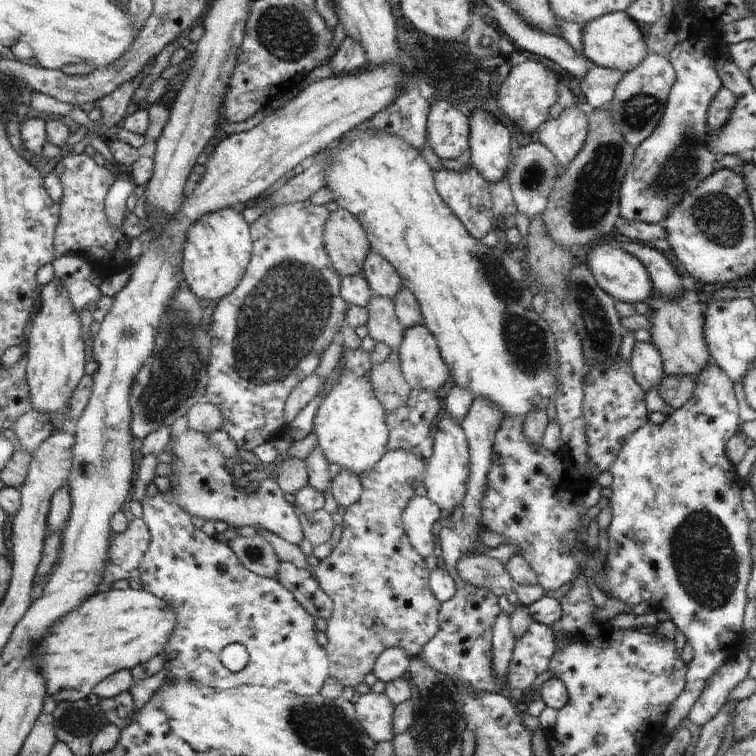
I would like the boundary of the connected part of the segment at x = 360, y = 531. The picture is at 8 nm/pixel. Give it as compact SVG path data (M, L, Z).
M411 450L386 452L376 468L361 476L363 492L357 504L346 506L343 516L343 533L338 545L330 555L319 561L310 571L320 581L321 588L334 602L333 618L326 622L328 643L326 651L330 660L332 678L345 686L359 686L365 676L373 673L377 659L389 648L403 648L411 657L419 656L424 646L433 640L439 631L442 602L430 585L430 570L427 560L421 556L404 527L404 512L417 496L417 488L424 484L428 474L425 459Z

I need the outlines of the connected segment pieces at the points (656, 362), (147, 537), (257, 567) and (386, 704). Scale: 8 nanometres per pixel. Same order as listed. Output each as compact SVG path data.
M635 341L629 358L633 380L643 392L649 392L657 388L659 380L666 376L663 372L661 357L653 344L643 341Z
M143 517L130 522L129 528L123 534L111 536L110 558L107 562L107 573L103 576L103 584L113 586L116 582L127 580L131 570L141 568L151 540L151 531Z
M259 533L254 537L241 535L232 538L229 546L245 568L269 578L276 578L279 570L279 557L271 544Z
M369 691L365 695L360 695L355 706L357 718L360 719L363 730L375 742L392 742L397 736L393 732L393 716L395 716L397 706L387 698L385 692L375 693Z

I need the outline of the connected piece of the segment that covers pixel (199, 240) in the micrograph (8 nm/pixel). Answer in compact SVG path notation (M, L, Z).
M231 206L205 214L187 230L187 242L183 248L182 270L191 292L209 302L223 300L239 287L249 262L253 260L251 224Z

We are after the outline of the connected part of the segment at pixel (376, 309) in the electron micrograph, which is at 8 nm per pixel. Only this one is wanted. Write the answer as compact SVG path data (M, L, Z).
M374 294L367 308L369 335L378 343L389 344L393 351L398 351L403 344L405 328L397 316L394 299Z

